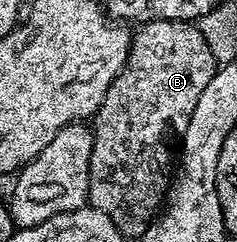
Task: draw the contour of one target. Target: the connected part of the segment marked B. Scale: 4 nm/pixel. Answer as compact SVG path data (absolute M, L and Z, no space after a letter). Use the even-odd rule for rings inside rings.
M146 20L132 34L126 65L110 81L98 111L92 116L94 147L90 156L90 179L94 188L122 188L132 200L146 206L161 205L170 186L170 145L177 143L186 133L196 100L214 79L216 63L208 48L208 40L199 32L197 25L168 20Z

